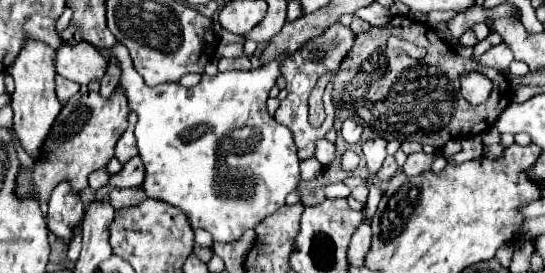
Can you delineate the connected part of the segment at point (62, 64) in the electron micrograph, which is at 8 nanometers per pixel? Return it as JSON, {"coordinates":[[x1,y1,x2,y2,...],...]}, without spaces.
{"coordinates":[[62,43,62,47,56,51,54,61,58,75,80,85,86,85,94,79,102,79,108,65,108,61,90,43]]}

